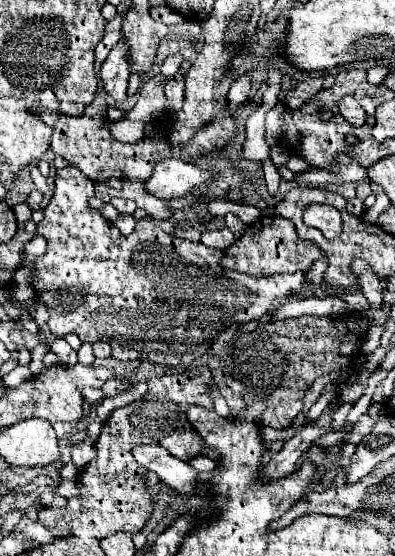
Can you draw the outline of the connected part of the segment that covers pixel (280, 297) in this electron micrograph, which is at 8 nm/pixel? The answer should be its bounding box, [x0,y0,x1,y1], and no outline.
[34,166,306,366]

